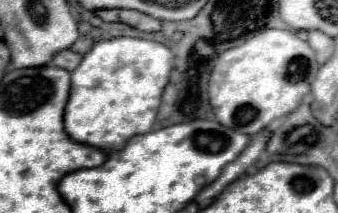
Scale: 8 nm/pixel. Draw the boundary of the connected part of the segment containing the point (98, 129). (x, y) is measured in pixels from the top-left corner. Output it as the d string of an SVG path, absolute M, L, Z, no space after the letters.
M117 37L99 41L83 55L81 65L71 73L71 95L65 107L67 135L105 153L119 151L139 133L153 131L161 93L169 83L173 53L167 45L151 39Z

